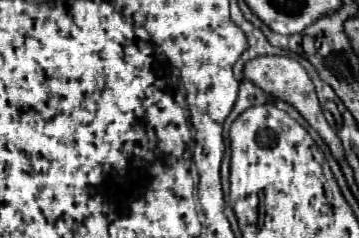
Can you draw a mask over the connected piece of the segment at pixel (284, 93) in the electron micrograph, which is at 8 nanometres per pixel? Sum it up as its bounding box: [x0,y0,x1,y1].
[243,56,343,170]

